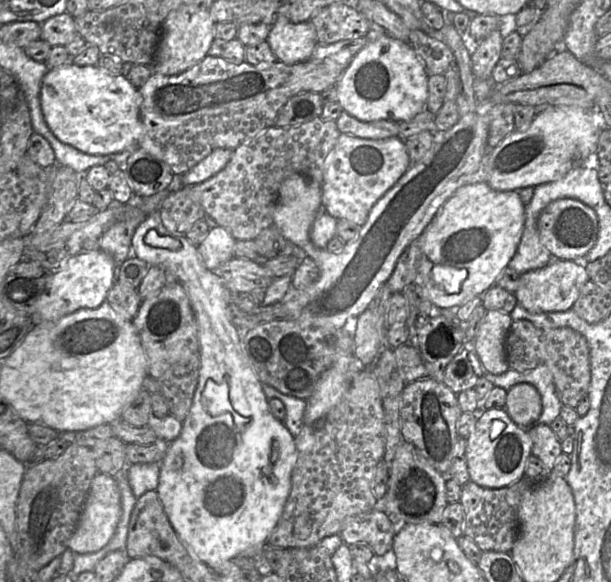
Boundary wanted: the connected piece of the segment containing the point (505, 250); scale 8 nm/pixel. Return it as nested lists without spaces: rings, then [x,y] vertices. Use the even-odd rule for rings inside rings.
[[[485,182],[458,188],[417,239],[421,259],[414,282],[421,286],[424,298],[437,308],[456,310],[473,298],[481,297],[495,285],[521,240],[525,207],[517,191],[496,191]]]

